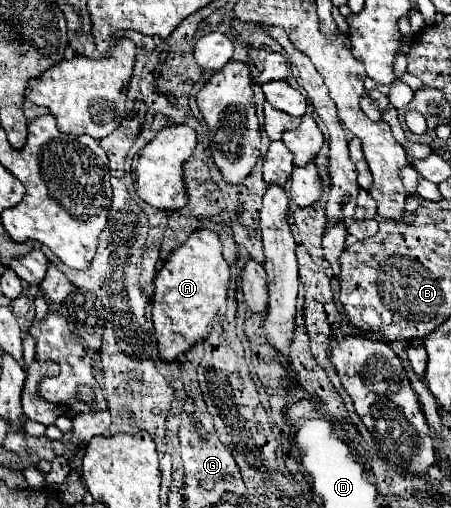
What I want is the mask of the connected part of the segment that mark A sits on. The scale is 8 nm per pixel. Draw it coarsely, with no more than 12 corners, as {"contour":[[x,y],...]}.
{"contour":[[195,230],[155,276],[163,362],[227,310],[229,264]]}

